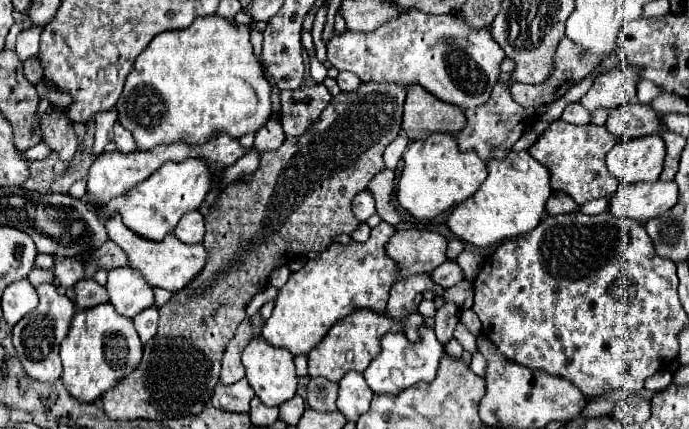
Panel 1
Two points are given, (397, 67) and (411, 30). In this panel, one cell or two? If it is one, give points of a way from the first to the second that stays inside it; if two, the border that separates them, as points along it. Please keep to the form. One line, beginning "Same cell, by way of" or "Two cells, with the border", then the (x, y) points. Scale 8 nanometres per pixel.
Same cell, by way of (399, 50)

